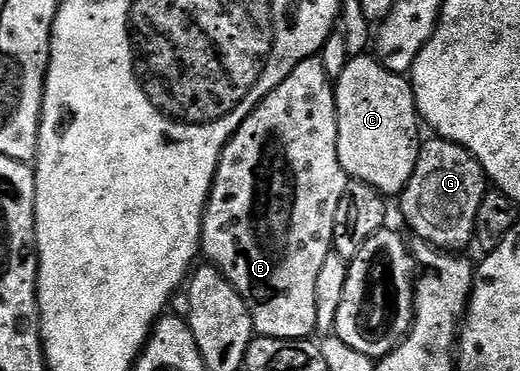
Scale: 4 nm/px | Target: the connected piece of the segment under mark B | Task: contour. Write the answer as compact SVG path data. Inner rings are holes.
M313 57L302 61L258 104L242 121L242 125L233 133L232 140L224 147L216 166L216 176L212 182L212 191L208 194L208 203L204 207L204 220L200 234L200 249L211 266L220 270L226 281L230 283L242 297L252 318L252 329L257 336L265 335L275 339L306 339L311 340L317 334L316 330L316 298L314 289L318 289L318 272L322 270L322 261L333 254L332 238L334 237L334 217L338 217L338 201L342 201L342 193L349 185L347 173L338 161L338 121L336 120L336 93L333 80L326 77L326 69L322 69L322 61Z

